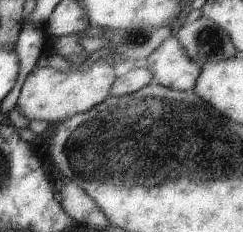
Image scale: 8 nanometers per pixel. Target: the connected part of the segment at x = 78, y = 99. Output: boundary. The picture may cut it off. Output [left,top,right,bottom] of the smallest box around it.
[16,59,116,126]

